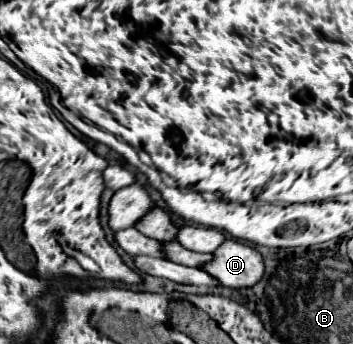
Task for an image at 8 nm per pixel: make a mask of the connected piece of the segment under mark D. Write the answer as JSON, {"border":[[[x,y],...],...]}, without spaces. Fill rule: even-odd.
{"border":[[[226,240],[216,252],[214,260],[204,266],[208,274],[230,288],[252,288],[264,276],[264,260],[256,248]]]}

